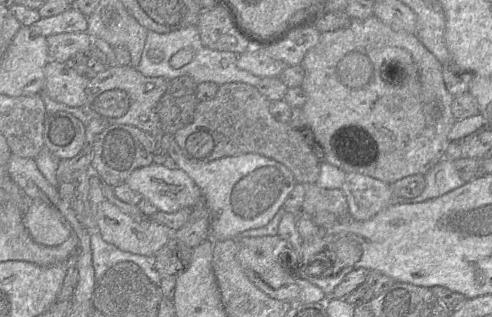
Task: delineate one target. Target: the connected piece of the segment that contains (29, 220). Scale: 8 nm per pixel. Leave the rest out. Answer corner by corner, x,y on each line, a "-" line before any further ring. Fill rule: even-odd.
31,200
23,224
35,243
47,247
61,245
72,233
56,207
37,200

